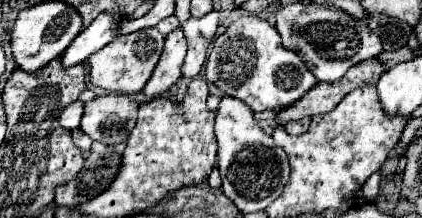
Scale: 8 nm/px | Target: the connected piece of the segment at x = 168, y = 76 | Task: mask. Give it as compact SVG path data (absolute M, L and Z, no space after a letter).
M177 28L165 38L165 48L163 48L161 60L157 62L149 82L141 90L147 98L161 96L181 78L181 66L183 66L185 50L187 50L187 40L183 38L181 28Z

